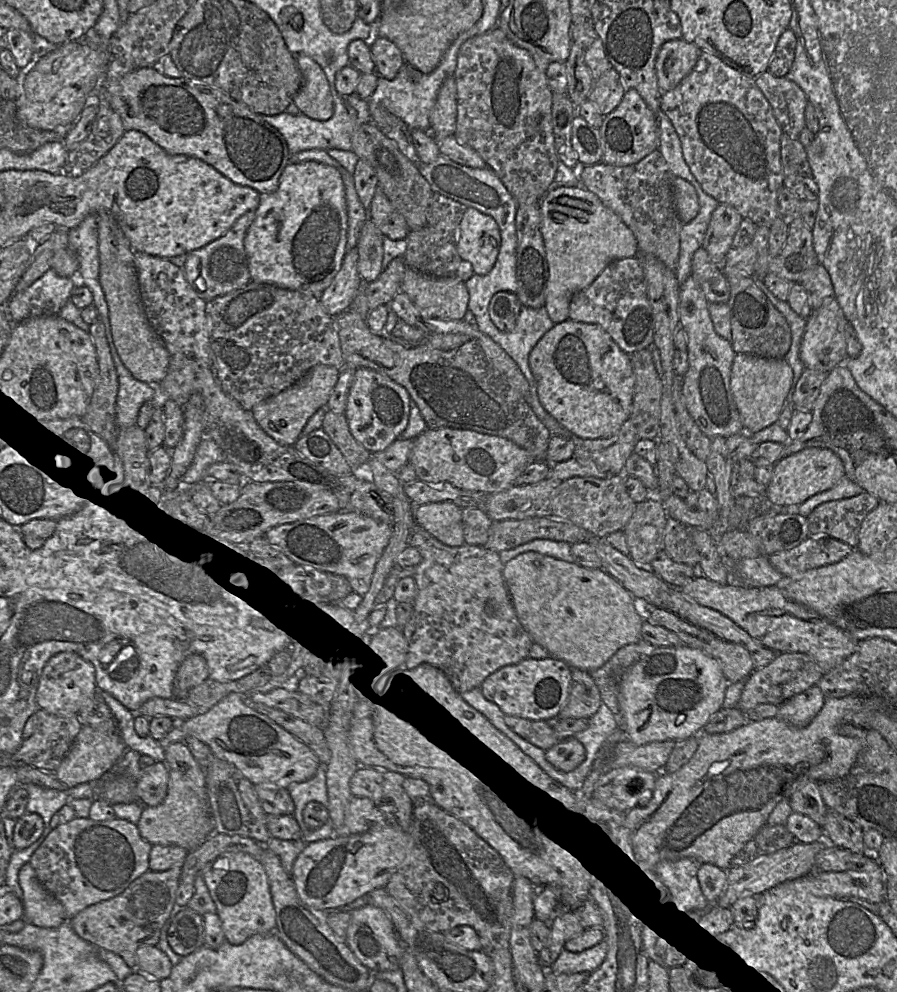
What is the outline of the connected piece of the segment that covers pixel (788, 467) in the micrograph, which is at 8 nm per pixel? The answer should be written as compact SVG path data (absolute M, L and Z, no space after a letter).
M820 447L805 448L780 458L774 464L771 481L766 486L767 498L774 506L796 508L812 496L831 489L844 476L843 462L832 450Z

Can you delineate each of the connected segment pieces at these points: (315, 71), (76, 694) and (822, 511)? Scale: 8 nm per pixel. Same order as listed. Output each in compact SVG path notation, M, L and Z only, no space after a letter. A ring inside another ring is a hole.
M294 56L302 74L302 86L293 101L307 117L329 119L334 112L334 100L323 69L309 56Z
M60 652L52 656L39 679L36 704L38 709L53 715L77 715L79 710L96 694L95 668L74 652Z
M863 491L850 498L822 503L807 517L809 535L827 535L856 548L861 524L879 502Z

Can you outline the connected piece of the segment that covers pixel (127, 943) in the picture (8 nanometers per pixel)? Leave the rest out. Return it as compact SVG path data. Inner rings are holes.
M181 869L162 872L148 870L134 880L121 894L90 905L70 920L78 936L92 944L116 953L133 970L137 970L136 951L141 946L156 946L163 926L176 911L176 891Z

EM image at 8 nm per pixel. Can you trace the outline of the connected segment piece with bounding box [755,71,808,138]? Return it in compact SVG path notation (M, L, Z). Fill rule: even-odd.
M766 71L755 83L770 103L783 133L799 138L805 128L805 108L808 99L804 91L787 77L777 77Z

